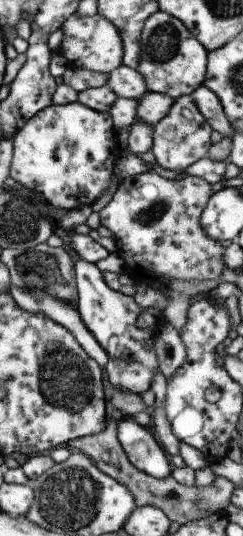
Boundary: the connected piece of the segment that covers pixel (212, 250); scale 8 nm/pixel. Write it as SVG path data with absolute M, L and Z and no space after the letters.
M146 171L129 176L118 184L117 191L111 201L99 212L100 224L106 226L113 233L113 237L120 242L119 255L131 268L139 268L135 272L163 276L165 282L185 280L185 282L205 282L217 280L225 267L223 253L226 248L220 242L209 238L201 228L201 214L207 206L207 201L213 196L213 185L203 178L187 174L181 179L167 179L155 171Z

